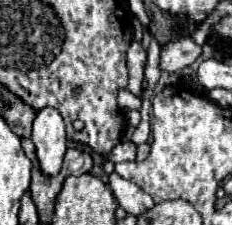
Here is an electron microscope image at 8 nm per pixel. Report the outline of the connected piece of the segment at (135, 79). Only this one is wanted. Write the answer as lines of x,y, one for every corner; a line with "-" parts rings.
138,41
130,43
130,49
126,53
126,61
128,61
128,89
134,95
140,95
142,89
142,79
144,79
144,63
146,63
146,51
142,49
142,45

